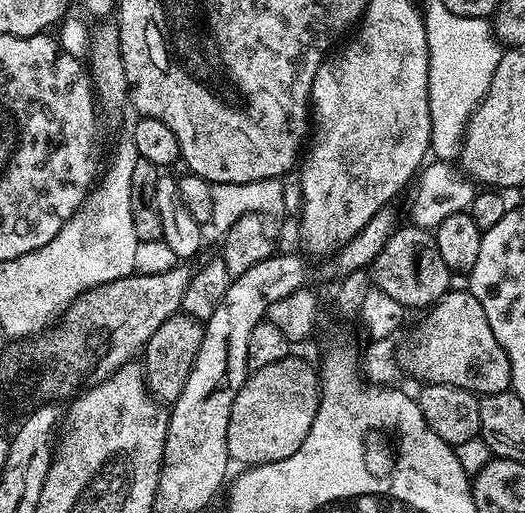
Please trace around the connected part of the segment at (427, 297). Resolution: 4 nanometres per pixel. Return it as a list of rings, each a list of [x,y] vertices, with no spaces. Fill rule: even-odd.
[[[398,225],[391,240],[387,240],[383,252],[379,252],[379,256],[373,261],[371,273],[372,285],[387,292],[391,300],[399,300],[399,304],[406,308],[428,308],[451,289],[451,271],[447,264],[443,264],[443,256],[439,256],[439,244],[435,244],[433,234],[424,226]]]

